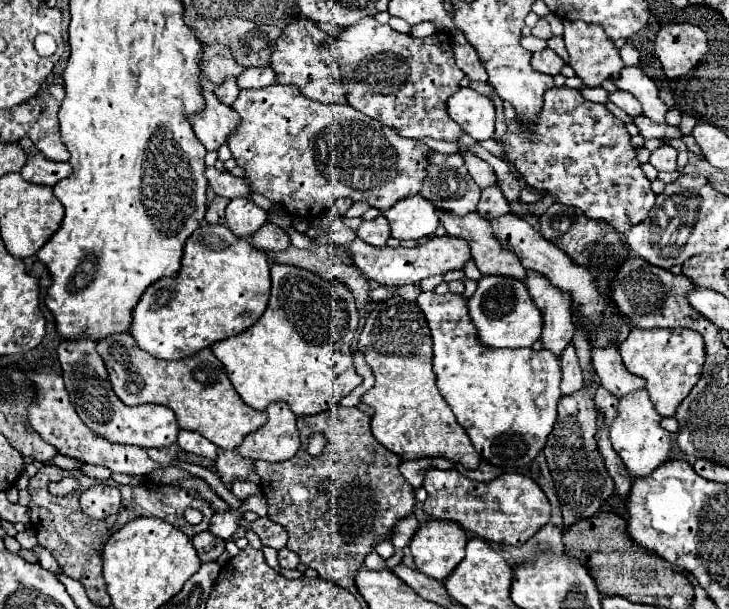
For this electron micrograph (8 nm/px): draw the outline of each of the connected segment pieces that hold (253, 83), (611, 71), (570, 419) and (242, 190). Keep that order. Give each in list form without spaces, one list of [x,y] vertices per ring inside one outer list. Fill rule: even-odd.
[[[247,68],[243,74],[237,76],[239,88],[265,88],[275,82],[275,72],[265,68]]]
[[[565,20],[565,46],[569,52],[569,66],[577,72],[577,76],[587,84],[587,86],[601,86],[603,80],[613,78],[619,74],[623,68],[619,48],[613,44],[613,40],[607,38],[605,30],[597,24],[587,24],[583,20]]]
[[[597,378],[591,382],[589,388],[577,390],[569,396],[563,396],[557,406],[557,424],[553,426],[553,432],[547,438],[547,444],[543,448],[547,466],[551,470],[555,490],[561,502],[561,514],[563,514],[563,526],[569,528],[577,524],[579,520],[591,518],[599,512],[601,504],[615,492],[613,478],[609,476],[603,456],[599,454],[597,442],[593,440],[597,430],[597,414],[593,408],[593,392],[597,390]]]
[[[207,166],[205,176],[209,180],[211,190],[217,196],[225,196],[225,198],[233,200],[233,198],[245,198],[251,192],[249,184],[245,184],[243,178],[235,178],[233,174],[229,174],[225,170],[217,170],[215,166]]]

